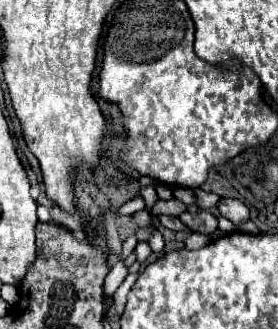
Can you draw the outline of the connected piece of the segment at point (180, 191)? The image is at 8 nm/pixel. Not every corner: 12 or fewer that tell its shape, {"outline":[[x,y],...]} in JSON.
{"outline":[[174,188],[173,196],[186,206],[197,204],[194,190]]}

